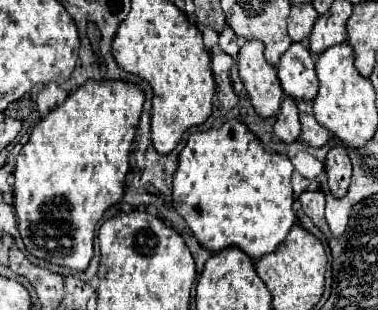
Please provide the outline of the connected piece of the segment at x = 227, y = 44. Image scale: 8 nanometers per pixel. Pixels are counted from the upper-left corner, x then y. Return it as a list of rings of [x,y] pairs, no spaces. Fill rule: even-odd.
[[[226,26],[226,30],[220,34],[220,48],[222,48],[226,54],[230,54],[232,58],[238,56],[238,50],[240,50],[240,46],[238,46],[238,36],[236,36],[234,30],[230,30],[228,26]]]

